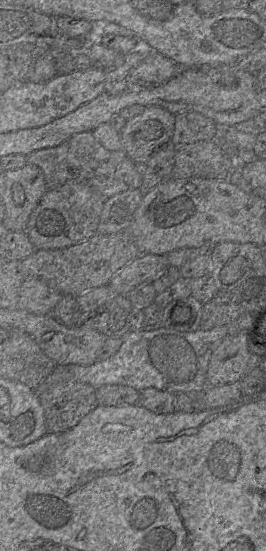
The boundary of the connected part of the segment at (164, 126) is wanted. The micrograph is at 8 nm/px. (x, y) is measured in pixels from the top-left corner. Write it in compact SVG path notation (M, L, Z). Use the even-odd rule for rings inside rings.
M149 106L128 119L120 132L122 150L137 164L145 164L160 148L169 144L174 132L174 114L160 106Z

